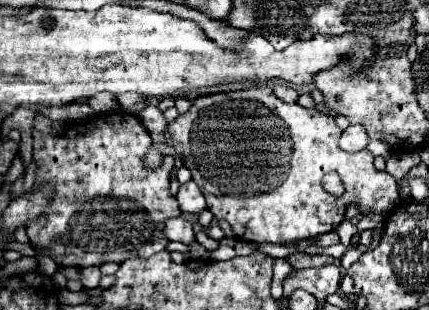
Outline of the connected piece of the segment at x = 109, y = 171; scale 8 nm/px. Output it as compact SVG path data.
M110 112L88 118L66 126L60 136L50 132L52 120L36 114L34 122L34 160L38 164L36 184L44 180L54 184L54 202L48 206L44 220L28 224L26 232L30 246L34 250L44 250L60 266L102 266L104 262L124 262L128 258L148 258L160 250L166 250L168 238L164 234L164 224L170 218L182 216L176 198L170 196L168 174L174 166L174 156L166 156L162 166L148 172L142 164L142 156L148 152L152 138L144 124L126 112Z

